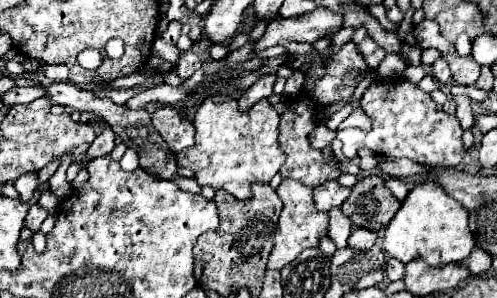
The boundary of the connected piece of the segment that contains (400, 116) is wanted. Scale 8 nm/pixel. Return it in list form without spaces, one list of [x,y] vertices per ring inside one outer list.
[[[375,78],[361,98],[361,108],[371,118],[371,130],[347,128],[337,132],[337,138],[343,142],[343,154],[349,160],[357,156],[359,148],[369,148],[385,158],[409,158],[429,166],[457,166],[467,152],[457,116],[439,110],[427,92],[405,78]]]

